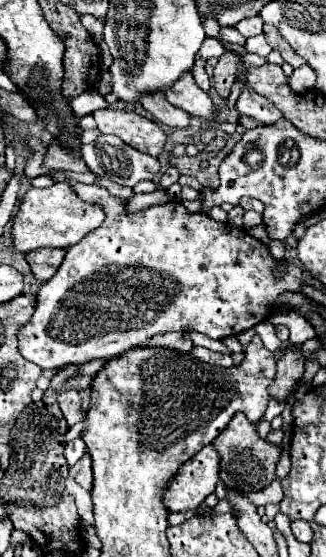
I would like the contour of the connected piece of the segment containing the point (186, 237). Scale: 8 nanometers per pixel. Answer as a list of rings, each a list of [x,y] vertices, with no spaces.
[[[58,170],[52,172],[52,178],[54,182],[70,182],[82,200],[102,204],[106,220],[100,228],[86,234],[82,242],[66,250],[66,258],[58,272],[38,290],[38,304],[32,320],[18,332],[20,354],[40,368],[58,370],[66,364],[84,364],[94,358],[116,358],[126,350],[138,348],[154,334],[184,332],[186,328],[222,340],[266,320],[270,306],[282,292],[300,292],[302,270],[290,264],[286,276],[274,280],[272,270],[278,266],[278,260],[274,260],[268,248],[246,230],[220,224],[204,212],[192,214],[182,204],[172,202],[128,214],[126,202],[110,196],[108,190],[100,186],[68,180]]]

